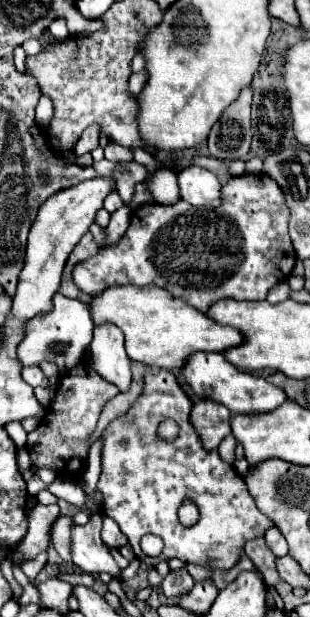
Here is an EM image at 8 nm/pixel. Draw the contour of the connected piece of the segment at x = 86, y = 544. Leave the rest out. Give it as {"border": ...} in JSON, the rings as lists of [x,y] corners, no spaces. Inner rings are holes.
{"border":[[[96,513],[86,527],[72,527],[72,561],[84,573],[108,573],[122,581],[122,571],[116,565],[110,549],[100,539],[102,517]]]}

